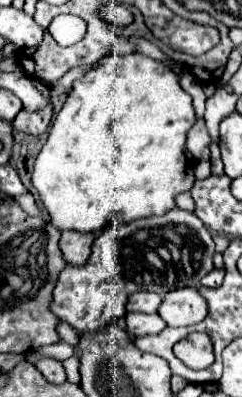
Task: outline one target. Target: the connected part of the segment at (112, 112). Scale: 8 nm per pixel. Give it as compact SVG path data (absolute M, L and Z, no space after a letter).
M133 53L133 55L109 55L103 61L97 63L95 69L91 69L85 77L81 77L79 81L73 83L73 89L69 91L69 97L63 105L63 109L57 113L49 137L35 161L35 169L31 175L31 183L33 187L39 191L39 199L45 207L45 211L49 213L51 225L57 227L59 231L77 231L77 233L99 233L101 229L109 227L109 223L131 223L135 219L143 219L143 217L153 217L153 215L165 215L167 211L171 211L175 207L175 197L179 193L185 193L193 187L195 183L195 175L193 175L193 157L189 155L185 141L187 141L187 133L189 129L195 125L195 113L193 113L193 105L191 105L191 95L187 91L181 89L179 85L179 77L165 67L163 63L141 55L141 53Z

